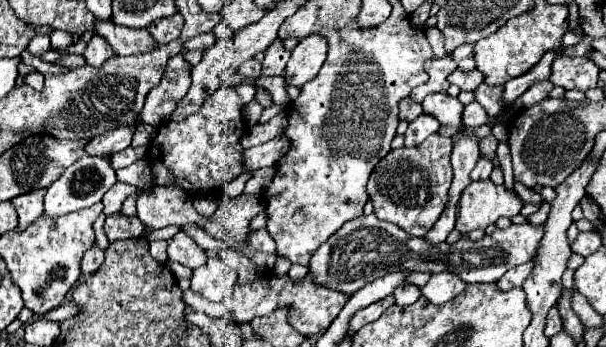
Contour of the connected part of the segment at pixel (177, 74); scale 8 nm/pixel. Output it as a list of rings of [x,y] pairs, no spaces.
[[[185,50],[173,56],[163,72],[161,82],[147,94],[145,106],[139,118],[151,126],[161,126],[169,120],[169,114],[175,110],[175,104],[183,98],[191,84],[191,64],[185,60]]]

